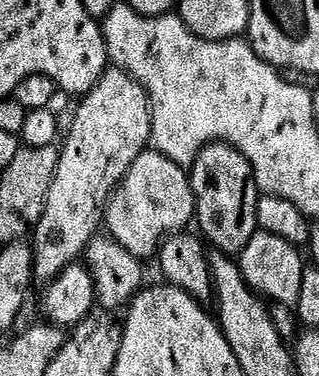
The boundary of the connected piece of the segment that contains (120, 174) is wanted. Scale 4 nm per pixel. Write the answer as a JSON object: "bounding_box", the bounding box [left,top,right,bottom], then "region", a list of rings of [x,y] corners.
{"bounding_box":[32,69,150,284],"region":[[[107,69],[102,79],[79,102],[82,103],[70,122],[66,143],[61,143],[60,146],[60,164],[56,168],[52,188],[48,188],[44,216],[40,216],[38,226],[32,231],[34,276],[42,284],[53,282],[59,274],[63,274],[85,255],[87,247],[99,237],[103,229],[110,197],[126,179],[132,164],[136,164],[136,160],[150,146],[150,98],[141,84],[132,80],[132,76],[128,76],[123,70]]]}

